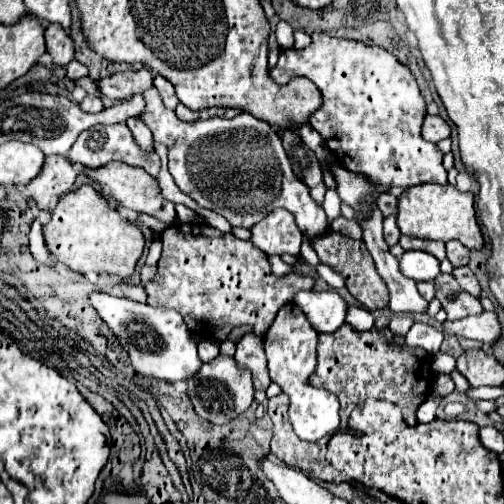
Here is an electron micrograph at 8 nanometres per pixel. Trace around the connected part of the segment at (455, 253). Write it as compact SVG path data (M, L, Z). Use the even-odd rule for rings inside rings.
M456 240L446 242L446 254L448 254L448 260L452 262L454 268L468 264L468 258L470 258L470 250L466 246L462 246L460 242L456 242Z

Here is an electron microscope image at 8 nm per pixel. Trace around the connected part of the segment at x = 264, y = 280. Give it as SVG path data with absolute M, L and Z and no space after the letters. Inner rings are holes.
M174 224L162 234L162 256L158 262L158 274L152 278L154 284L146 284L144 290L148 294L150 306L164 306L174 308L184 318L186 326L190 330L204 328L206 332L196 332L200 336L214 336L218 342L224 342L230 332L238 326L250 326L256 336L264 336L268 332L268 326L274 322L276 312L280 306L294 300L294 294L300 290L312 290L314 278L302 272L290 272L286 276L276 276L270 270L270 264L266 260L266 254L256 250L252 242L240 240L234 234L224 234L208 224Z

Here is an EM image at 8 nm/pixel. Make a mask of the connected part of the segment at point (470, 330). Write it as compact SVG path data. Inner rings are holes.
M482 312L456 322L446 320L444 330L454 336L464 336L464 338L482 342L484 348L492 348L492 344L500 338L500 322L494 312Z

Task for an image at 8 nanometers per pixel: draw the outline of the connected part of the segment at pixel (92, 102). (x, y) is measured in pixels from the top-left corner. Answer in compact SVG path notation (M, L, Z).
M86 96L86 98L80 102L80 108L82 108L84 112L100 112L100 110L104 110L102 100L100 100L98 96Z

